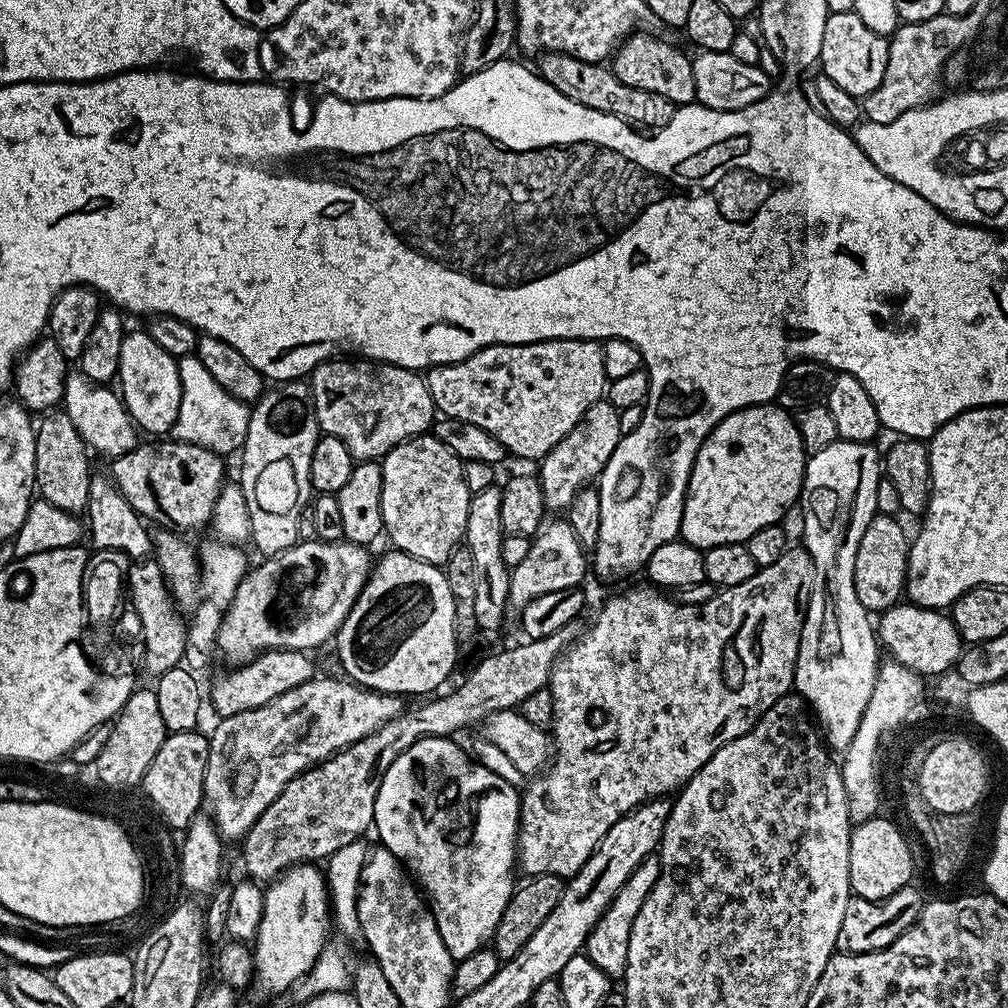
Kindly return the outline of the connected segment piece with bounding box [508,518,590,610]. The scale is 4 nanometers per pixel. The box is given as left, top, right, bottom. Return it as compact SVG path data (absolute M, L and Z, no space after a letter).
M560 518L551 524L545 523L536 533L530 551L518 566L510 572L510 594L508 603L513 609L523 609L534 598L550 594L554 590L570 590L583 585L584 575L589 575L590 560L585 548L578 542L567 519Z

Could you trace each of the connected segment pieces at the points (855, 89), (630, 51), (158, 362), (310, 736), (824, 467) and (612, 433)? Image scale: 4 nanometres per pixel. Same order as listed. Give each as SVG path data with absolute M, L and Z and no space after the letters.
M833 12L829 15L822 39L822 50L818 61L823 75L834 78L846 94L863 98L876 89L882 82L882 74L886 74L886 58L888 57L888 40L874 34L856 12Z
M639 31L627 37L611 57L610 67L619 80L626 82L626 86L646 90L650 94L662 94L662 98L674 105L690 104L696 100L692 56L663 40L660 34Z
M146 330L127 331L119 355L118 390L129 416L137 427L164 436L171 433L181 409L181 376L177 359L150 338Z
M319 676L307 680L302 686L294 686L294 690L286 690L286 694L266 702L266 706L223 717L219 721L220 725L210 732L204 804L207 814L211 816L225 841L239 841L247 836L254 822L258 822L262 810L266 810L266 806L270 806L270 802L274 802L278 794L282 794L286 782L322 763L327 756L333 756L335 752L366 738L366 734L374 734L374 730L405 711L405 701L399 695L374 692L347 678L335 680L332 676Z
M838 439L830 446L826 446L826 450L818 450L818 454L808 456L804 465L804 485L800 488L800 499L798 501L800 516L804 519L804 540L802 540L802 547L808 551L810 558L814 562L814 582L810 590L808 609L804 611L804 625L802 626L800 645L798 646L794 688L814 713L815 719L818 721L818 727L829 749L836 754L842 754L848 749L850 746L850 738L854 738L854 730L858 730L858 722L862 720L862 710L866 710L866 702L870 702L870 694L874 690L876 669L878 667L878 659L876 660L878 632L874 627L873 617L870 615L868 609L862 606L862 602L858 602L858 594L854 590L854 561L858 558L858 542L862 542L862 534L866 534L866 526L870 526L872 517L877 515L876 495L878 494L878 482L882 478L882 456L879 451L876 453L876 446L872 442L863 444L862 442L850 442L849 440Z
M606 398L594 402L594 406L582 414L574 430L570 430L570 434L566 434L566 438L562 438L562 442L558 442L558 446L550 449L544 459L539 461L538 479L542 486L545 509L569 508L572 499L582 489L589 487L599 477L606 462L610 462L610 454L614 454L614 446L618 446L621 435L620 409Z

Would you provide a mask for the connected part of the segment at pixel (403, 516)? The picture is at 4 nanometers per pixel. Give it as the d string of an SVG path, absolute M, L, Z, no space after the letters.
M435 434L414 436L382 458L382 522L384 532L401 552L428 564L447 565L448 556L463 541L470 493L464 481L464 464Z

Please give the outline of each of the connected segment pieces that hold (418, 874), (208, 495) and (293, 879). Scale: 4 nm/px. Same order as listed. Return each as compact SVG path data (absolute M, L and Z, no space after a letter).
M427 736L398 754L380 779L372 822L374 832L380 835L379 843L398 857L426 893L438 934L442 934L442 942L453 961L459 962L491 941L502 910L506 910L512 897L512 868L514 872L518 864L521 793L517 785L498 778L494 770L482 766L469 753L468 757L456 742L446 736Z
M160 438L160 439L157 439L155 442L157 442L157 444L144 444L144 442L137 443L136 448L134 450L130 450L129 452L126 452L111 461L110 465L112 465L112 472L110 471L110 478L113 482L115 482L116 488L122 494L122 498L126 498L126 502L130 502L130 506L132 507L132 509L134 509L136 513L138 513L138 515L142 517L145 521L151 522L151 520L153 520L153 522L156 523L154 525L163 526L165 529L183 530L182 528L200 528L203 526L203 524L204 524L204 527L211 525L212 515L214 514L214 502L218 502L218 494L220 493L220 491L222 491L222 489L224 489L224 486L226 483L226 477L224 477L224 464L222 461L220 461L219 454L216 452L211 452L211 450L208 449L211 447L205 446L203 443L193 442L190 440L177 440L175 438Z
M315 863L293 864L264 888L262 922L254 941L254 989L260 996L277 997L314 966L328 943L330 903L325 873Z

